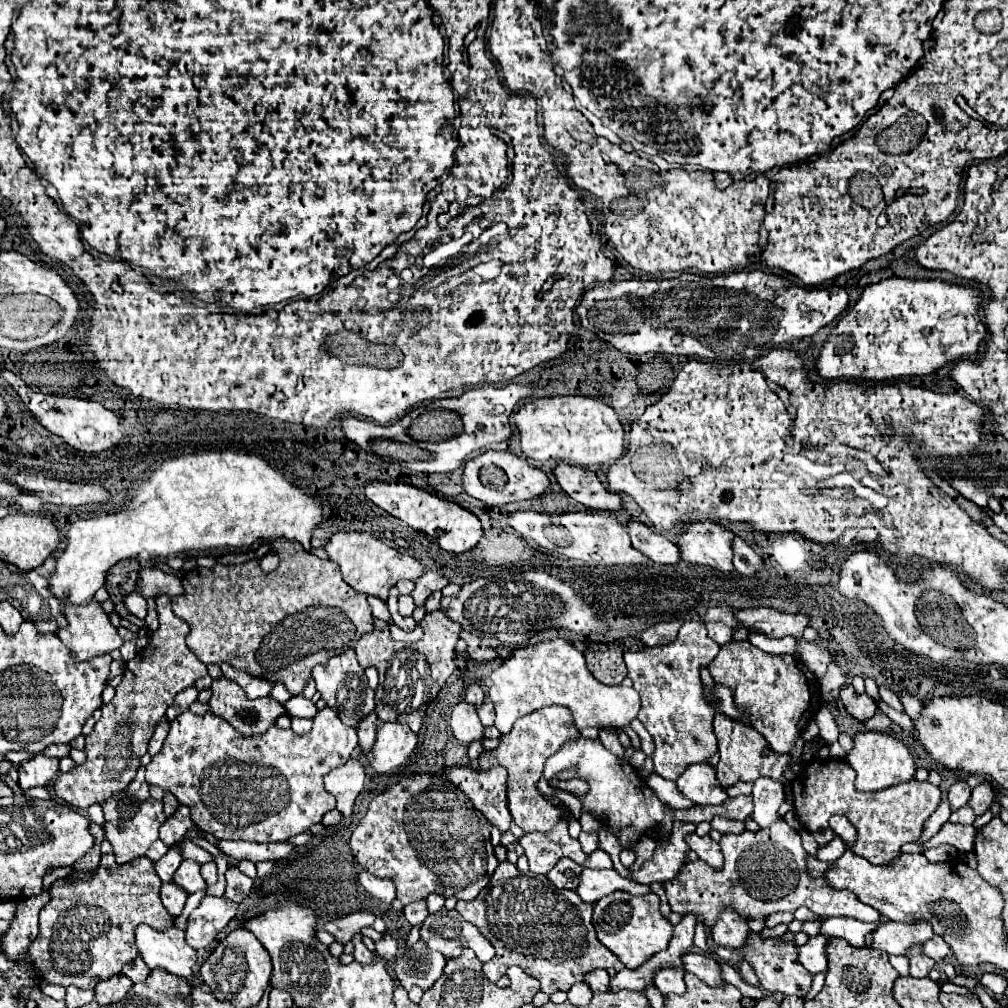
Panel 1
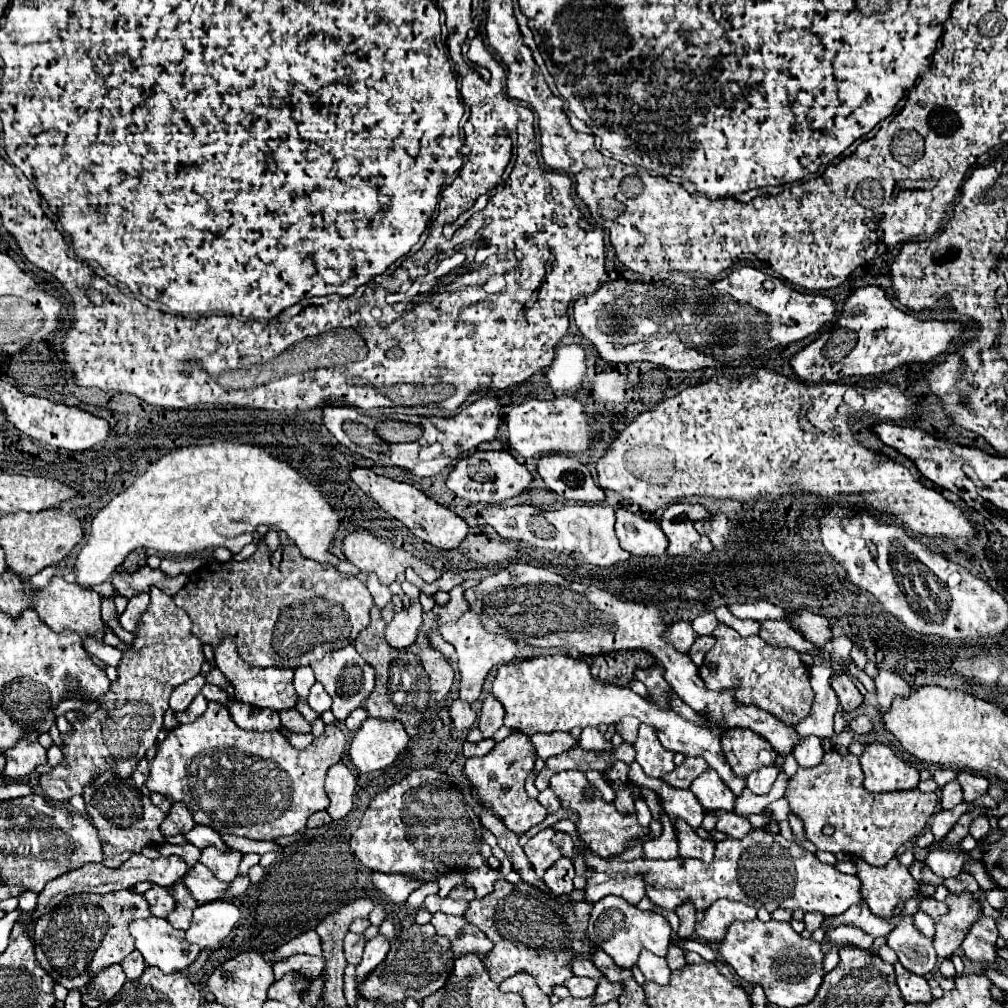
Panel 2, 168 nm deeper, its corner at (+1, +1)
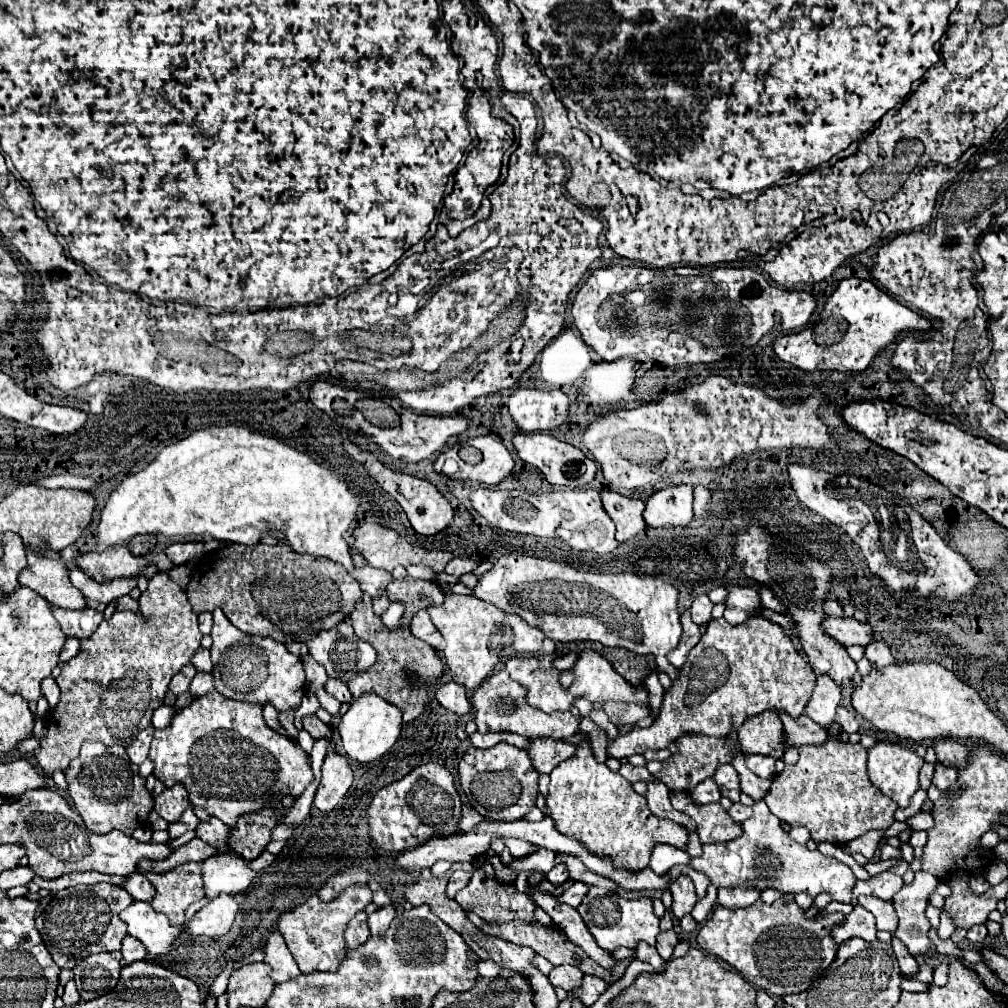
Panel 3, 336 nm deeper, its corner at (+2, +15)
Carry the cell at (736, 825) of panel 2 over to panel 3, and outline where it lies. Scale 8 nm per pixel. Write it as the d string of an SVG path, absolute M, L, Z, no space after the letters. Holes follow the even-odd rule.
M737 802L737 804L733 804L731 808L729 808L729 816L735 820L735 822L745 822L749 816L751 816L751 808L749 806L743 806L741 802Z

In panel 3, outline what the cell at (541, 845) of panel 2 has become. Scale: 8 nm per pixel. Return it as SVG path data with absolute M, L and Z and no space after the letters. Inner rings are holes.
M507 838L505 846L509 848L509 852L513 856L525 856L525 854L529 854L535 848L535 844L531 844L527 840L521 840L521 838Z

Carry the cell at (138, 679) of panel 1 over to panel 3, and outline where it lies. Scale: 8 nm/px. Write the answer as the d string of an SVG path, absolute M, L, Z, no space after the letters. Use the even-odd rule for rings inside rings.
M157 572L149 580L147 590L139 596L139 614L131 610L115 612L109 622L101 622L91 638L81 640L81 652L75 658L59 662L61 674L57 676L57 684L61 688L61 700L53 710L49 710L49 732L45 744L41 742L39 752L35 750L33 754L43 772L47 776L53 776L55 770L65 772L71 760L79 756L79 750L87 740L127 748L135 736L149 726L155 708L163 704L171 678L181 672L183 666L191 664L191 658L201 646L201 638L203 634L199 632L197 616L193 614L185 592L169 580L165 572Z

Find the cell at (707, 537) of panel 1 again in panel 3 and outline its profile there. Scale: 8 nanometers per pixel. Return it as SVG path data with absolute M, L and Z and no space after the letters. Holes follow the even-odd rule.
M679 484L663 488L645 504L643 516L649 526L687 526L693 520L693 486Z

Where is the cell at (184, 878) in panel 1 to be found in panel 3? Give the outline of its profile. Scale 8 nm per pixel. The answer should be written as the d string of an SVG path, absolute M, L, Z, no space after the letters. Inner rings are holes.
M221 852L219 856L211 856L201 862L201 876L205 896L215 898L221 892L227 892L231 896L243 892L251 884L255 872L241 856Z

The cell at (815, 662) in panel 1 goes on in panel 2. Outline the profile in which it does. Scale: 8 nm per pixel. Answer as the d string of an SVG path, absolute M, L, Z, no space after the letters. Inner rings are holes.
M782 620L760 622L760 638L764 638L768 644L788 646L798 652L814 654L814 650L816 650L816 646L812 642L808 642L804 636L800 636L796 630L792 630L792 626L788 626L788 622L782 622Z

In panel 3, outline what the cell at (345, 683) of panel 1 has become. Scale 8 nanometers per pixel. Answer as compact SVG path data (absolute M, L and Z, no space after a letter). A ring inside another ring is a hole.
M349 622L331 628L329 632L319 632L307 642L309 654L325 666L331 678L341 678L349 682L355 674L365 672L377 660L377 652L371 644L355 636Z

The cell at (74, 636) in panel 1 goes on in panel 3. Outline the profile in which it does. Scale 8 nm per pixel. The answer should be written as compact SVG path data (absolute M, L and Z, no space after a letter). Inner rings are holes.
M35 556L31 564L21 572L19 582L21 586L35 590L39 596L43 596L45 600L49 600L59 608L65 610L87 608L85 594L71 584L69 570L59 560L47 556Z

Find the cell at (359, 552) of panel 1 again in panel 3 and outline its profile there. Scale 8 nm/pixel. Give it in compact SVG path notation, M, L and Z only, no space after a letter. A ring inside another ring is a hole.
M361 524L353 530L353 538L355 538L355 548L365 556L365 560L375 566L375 568L383 568L383 570L393 570L395 566L413 566L413 564L425 564L429 568L433 568L435 572L443 572L445 564L453 558L447 552L439 552L439 550L425 550L421 546L415 546L411 542L407 542L405 538L401 538L395 530L379 526L379 524Z

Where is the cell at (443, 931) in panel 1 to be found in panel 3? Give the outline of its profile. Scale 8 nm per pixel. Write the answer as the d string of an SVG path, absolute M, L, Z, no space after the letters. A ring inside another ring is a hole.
M467 912L467 918L481 930L481 932L487 932L489 936L497 936L499 938L499 928L497 926L501 926L501 932L503 932L503 940L509 940L509 942L513 942L513 944L519 944L519 946L529 946L529 948L533 948L537 954L541 954L543 958L547 958L553 966L559 966L559 964L571 964L571 966L577 966L583 974L593 974L593 976L599 976L599 978L603 978L603 980L607 980L609 984L611 982L615 982L617 978L621 978L623 974L625 974L625 968L627 968L627 964L629 964L629 960L619 960L615 966L613 966L613 970L611 972L607 972L605 968L601 968L595 960L591 960L579 946L575 946L571 940L567 940L567 936L559 930L559 928L555 928L555 926L543 926L543 924L539 924L539 922L535 922L535 924L525 924L525 922L511 922L511 924L487 924L485 920L481 920L477 914L473 914L473 912Z

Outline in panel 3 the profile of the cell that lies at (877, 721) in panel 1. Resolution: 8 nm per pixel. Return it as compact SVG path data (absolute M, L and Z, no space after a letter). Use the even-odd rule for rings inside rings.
M839 706L839 712L837 712L837 718L835 722L839 722L843 726L845 732L857 732L859 730L859 722L857 722L857 714L853 708L845 708L845 706Z

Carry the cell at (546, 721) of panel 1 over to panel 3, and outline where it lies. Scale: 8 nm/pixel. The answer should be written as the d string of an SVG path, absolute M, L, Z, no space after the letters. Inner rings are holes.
M499 742L485 750L469 746L463 760L459 762L459 776L461 776L461 786L463 786L471 806L485 818L511 822L511 820L521 820L527 812L531 812L535 808L535 798L539 796L539 790L537 790L539 774L535 772L535 768L529 760L529 754L523 748L517 748L507 742ZM513 786L519 786L519 796L515 796L515 798L511 798Z

